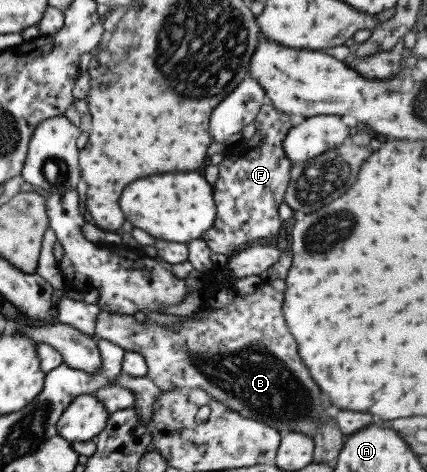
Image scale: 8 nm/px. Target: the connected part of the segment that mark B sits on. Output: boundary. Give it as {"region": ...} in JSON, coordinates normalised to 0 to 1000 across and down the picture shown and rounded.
{"region":[[[609,602],[588,625],[550,619],[536,646],[518,653],[478,648],[461,657],[447,676],[422,678],[393,695],[337,678],[321,684],[311,667],[232,659],[222,667],[222,714],[251,720],[269,733],[326,750],[340,767],[344,799],[372,822],[396,826],[475,826],[494,845],[513,850],[534,867],[557,873],[574,886],[597,888],[644,911],[703,915],[724,928],[756,892],[782,896],[780,869],[752,869],[747,822],[724,801],[714,775],[705,771],[691,725],[672,703],[658,646],[665,627],[632,608]]]}

